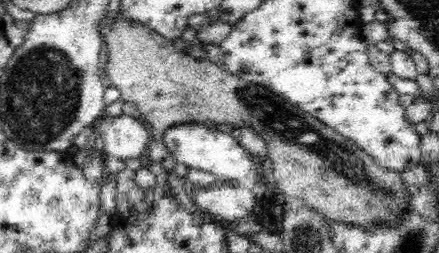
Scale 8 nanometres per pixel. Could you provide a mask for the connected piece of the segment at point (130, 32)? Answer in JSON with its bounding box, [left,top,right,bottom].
[99,16,407,226]

